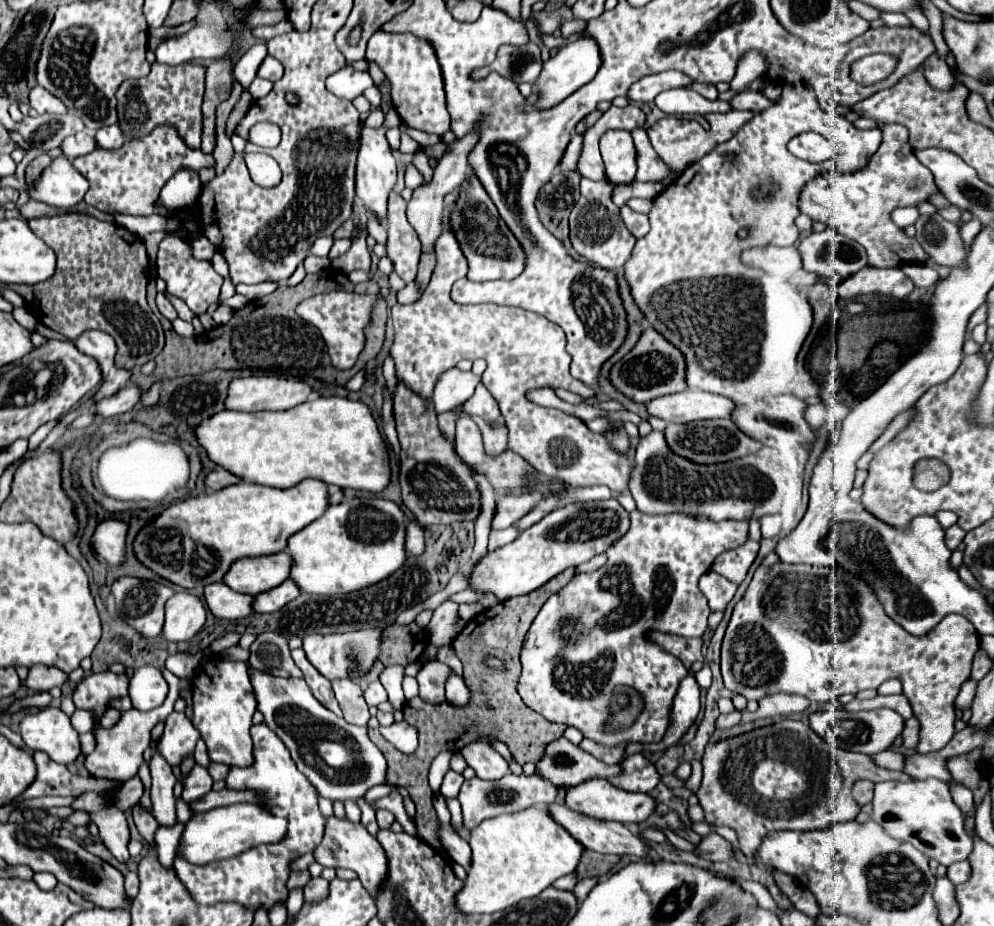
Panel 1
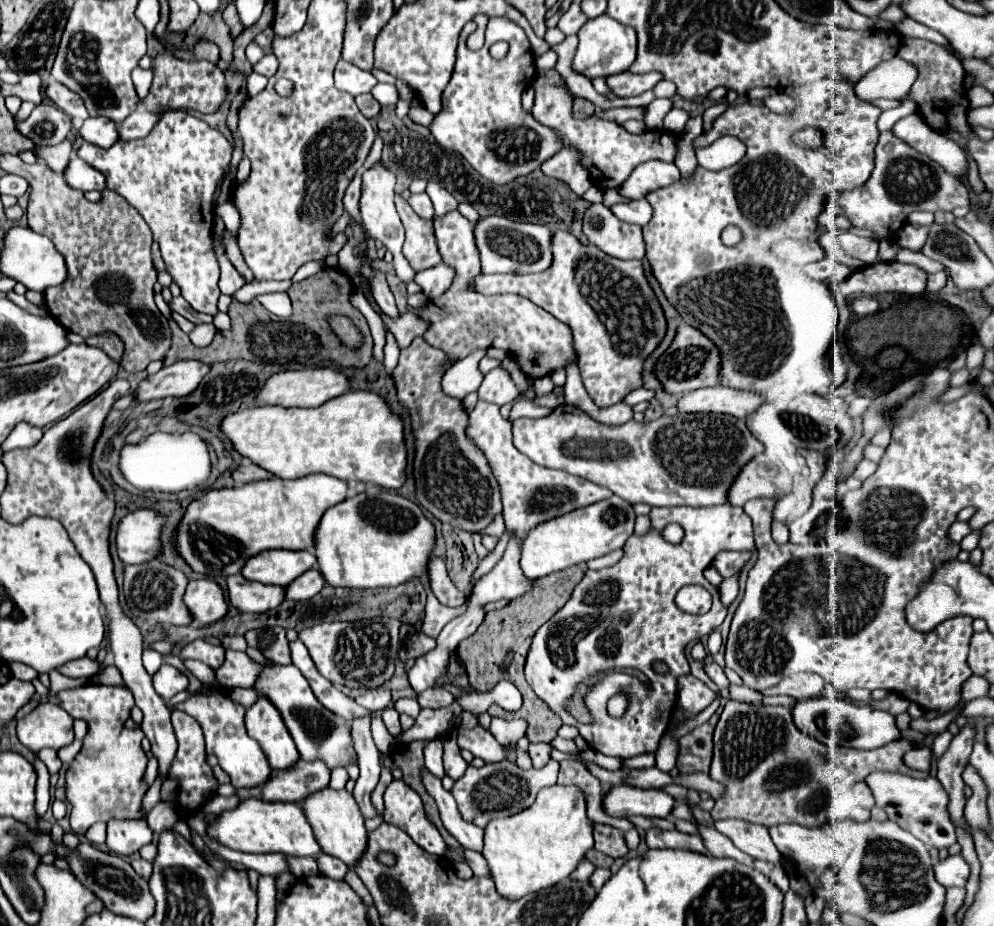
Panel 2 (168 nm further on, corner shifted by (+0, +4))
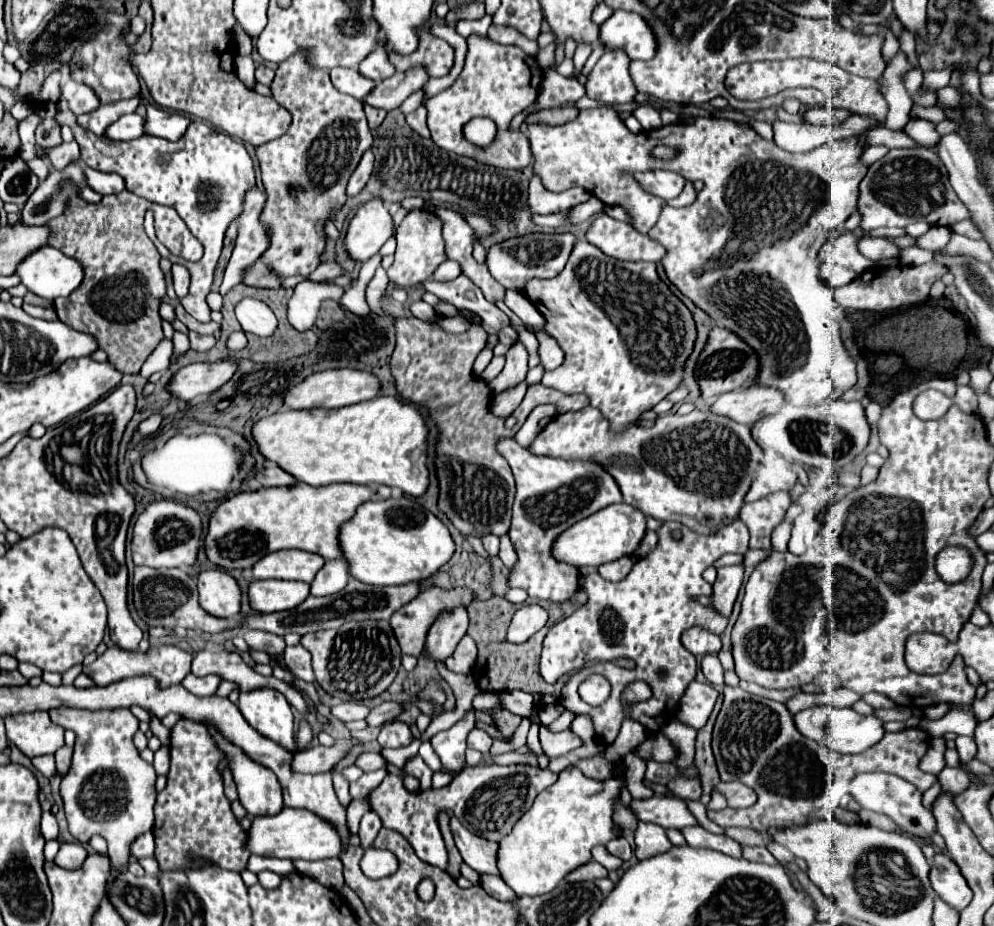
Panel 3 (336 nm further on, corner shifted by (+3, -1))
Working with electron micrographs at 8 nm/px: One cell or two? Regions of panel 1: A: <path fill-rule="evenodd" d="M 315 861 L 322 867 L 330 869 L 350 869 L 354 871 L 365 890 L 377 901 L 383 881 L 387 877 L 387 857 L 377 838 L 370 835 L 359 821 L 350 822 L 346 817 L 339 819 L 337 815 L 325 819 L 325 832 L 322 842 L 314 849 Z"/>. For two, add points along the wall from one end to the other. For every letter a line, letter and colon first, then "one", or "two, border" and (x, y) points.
A: one

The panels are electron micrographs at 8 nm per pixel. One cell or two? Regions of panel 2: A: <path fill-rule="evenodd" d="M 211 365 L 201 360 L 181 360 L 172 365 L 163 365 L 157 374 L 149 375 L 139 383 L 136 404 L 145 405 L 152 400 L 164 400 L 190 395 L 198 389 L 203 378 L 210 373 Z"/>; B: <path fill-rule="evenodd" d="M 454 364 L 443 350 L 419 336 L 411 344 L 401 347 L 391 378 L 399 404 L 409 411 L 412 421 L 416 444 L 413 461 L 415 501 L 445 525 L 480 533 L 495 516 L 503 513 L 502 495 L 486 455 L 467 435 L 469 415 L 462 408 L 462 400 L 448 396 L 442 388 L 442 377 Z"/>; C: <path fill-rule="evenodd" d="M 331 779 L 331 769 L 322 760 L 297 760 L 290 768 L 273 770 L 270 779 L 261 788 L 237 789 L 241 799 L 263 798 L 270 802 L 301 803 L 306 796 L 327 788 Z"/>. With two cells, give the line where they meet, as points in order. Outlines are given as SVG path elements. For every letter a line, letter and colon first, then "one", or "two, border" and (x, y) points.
A: one
B: one
C: one

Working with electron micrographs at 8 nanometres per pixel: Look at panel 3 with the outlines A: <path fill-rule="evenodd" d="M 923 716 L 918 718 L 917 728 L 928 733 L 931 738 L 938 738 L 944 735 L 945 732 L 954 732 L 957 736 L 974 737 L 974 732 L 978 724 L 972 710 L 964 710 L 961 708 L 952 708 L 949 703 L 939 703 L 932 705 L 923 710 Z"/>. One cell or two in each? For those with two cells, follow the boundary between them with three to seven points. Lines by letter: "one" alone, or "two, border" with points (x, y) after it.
A: two, border (950, 710), (933, 720), (923, 716)

